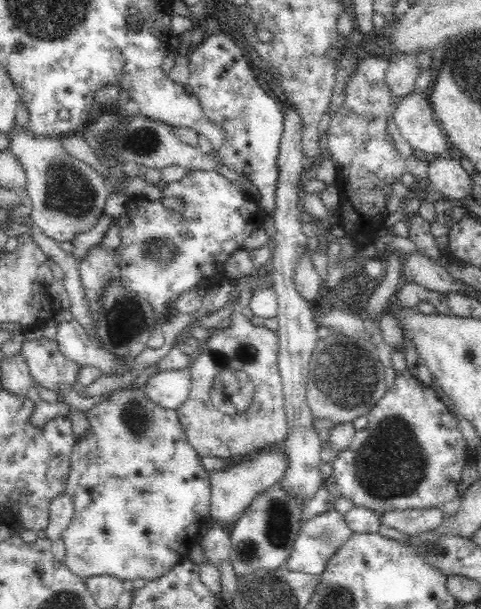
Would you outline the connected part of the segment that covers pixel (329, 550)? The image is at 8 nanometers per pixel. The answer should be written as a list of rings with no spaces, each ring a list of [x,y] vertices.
[[[330,509],[304,520],[296,538],[293,550],[287,557],[285,566],[293,572],[321,575],[327,561],[345,544],[355,532],[349,528],[343,514],[336,509]]]

